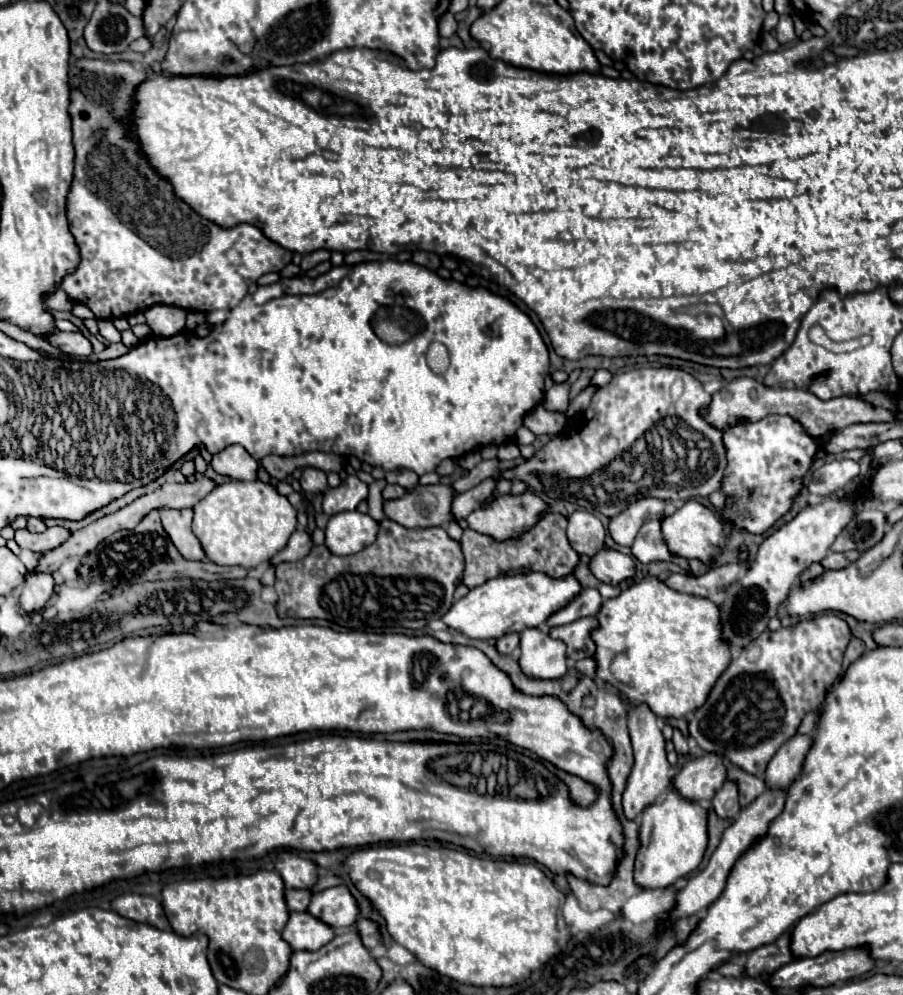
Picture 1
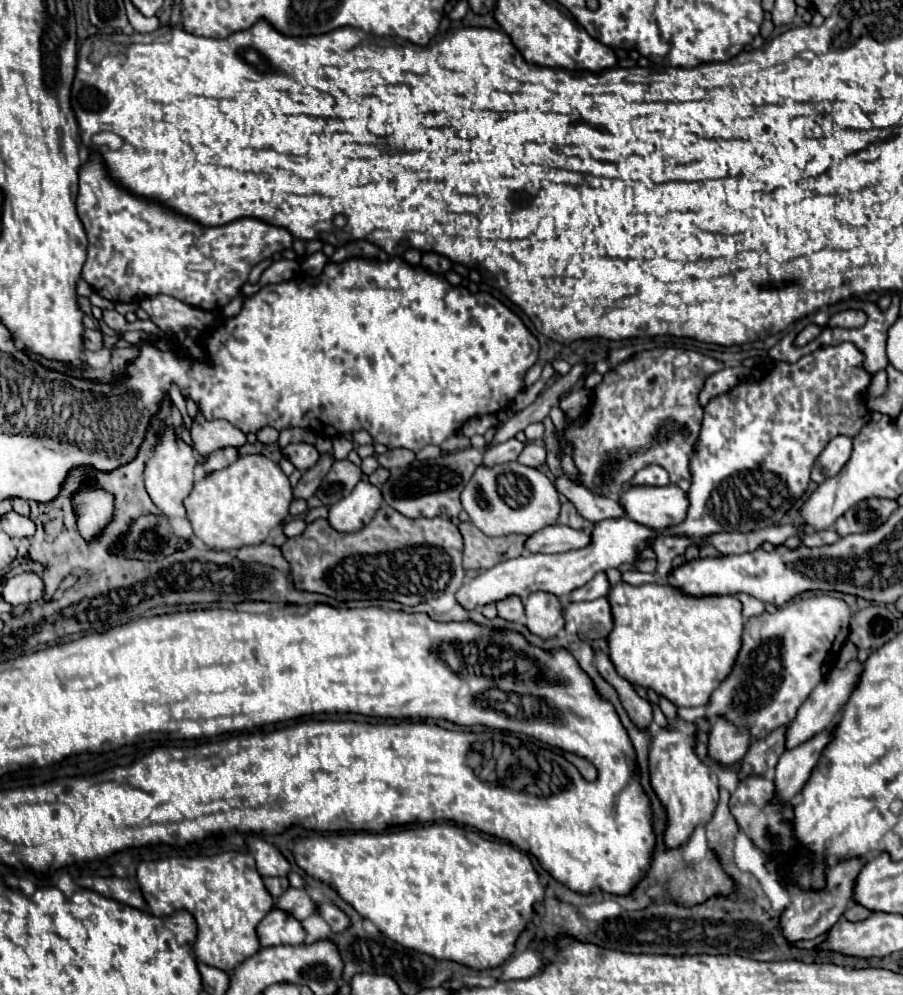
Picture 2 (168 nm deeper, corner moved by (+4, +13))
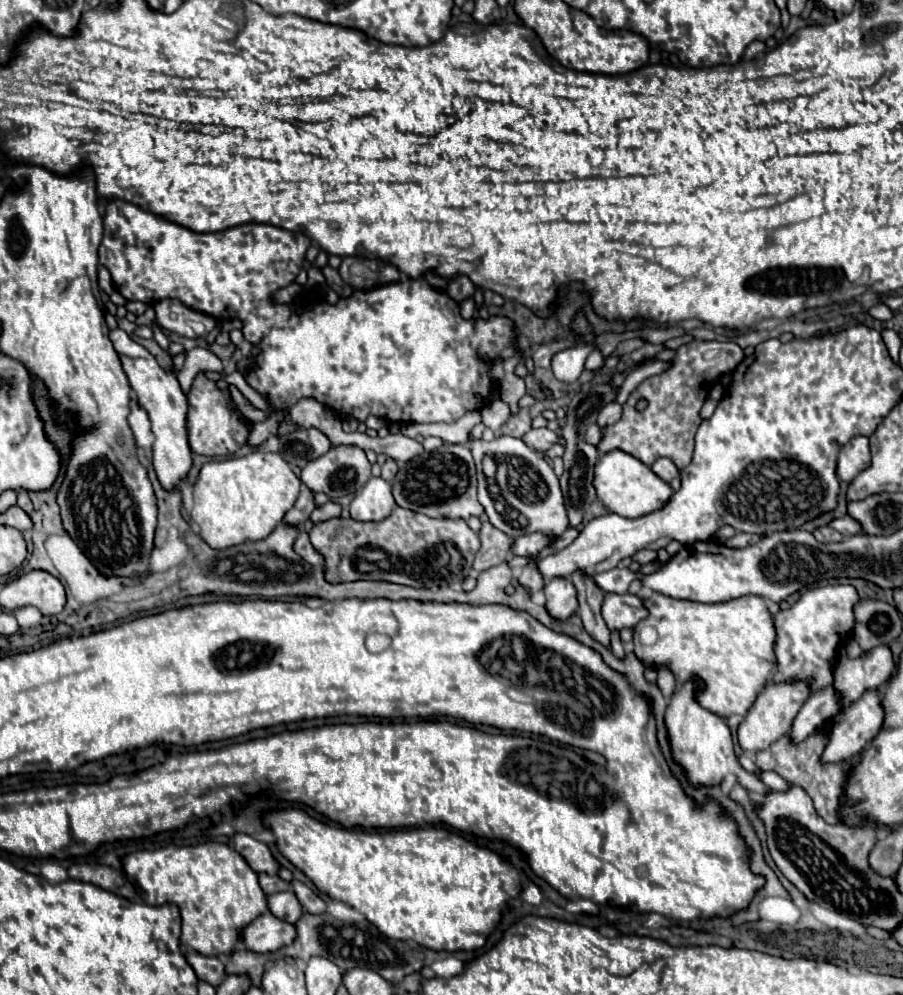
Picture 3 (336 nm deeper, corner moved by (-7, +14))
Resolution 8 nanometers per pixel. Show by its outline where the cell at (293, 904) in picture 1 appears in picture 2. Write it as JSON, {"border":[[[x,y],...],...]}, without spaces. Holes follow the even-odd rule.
{"border":[[[264,877],[262,881],[264,881],[264,887],[268,889],[268,893],[270,893],[274,899],[280,897],[280,895],[290,887],[284,877]]]}

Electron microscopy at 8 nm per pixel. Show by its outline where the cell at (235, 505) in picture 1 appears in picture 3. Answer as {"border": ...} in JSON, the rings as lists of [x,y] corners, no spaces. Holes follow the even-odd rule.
{"border":[[[251,452],[243,458],[231,458],[231,460],[217,460],[207,462],[201,468],[201,474],[193,488],[193,512],[191,518],[199,526],[201,538],[215,550],[225,550],[237,544],[243,544],[245,540],[265,540],[281,522],[287,510],[293,508],[293,504],[299,498],[301,480],[293,474],[289,464],[273,452]]]}

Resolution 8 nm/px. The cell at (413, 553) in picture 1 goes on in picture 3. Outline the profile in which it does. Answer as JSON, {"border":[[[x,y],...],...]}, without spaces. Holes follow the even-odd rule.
{"border":[[[395,508],[381,522],[331,518],[309,532],[313,548],[325,558],[325,580],[331,584],[381,580],[409,588],[441,588],[463,582],[479,550],[479,536],[465,520],[429,518],[405,508]]]}

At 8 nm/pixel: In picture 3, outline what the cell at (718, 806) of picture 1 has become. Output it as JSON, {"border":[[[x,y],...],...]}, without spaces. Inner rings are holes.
{"border":[[[827,688],[823,692],[815,692],[811,694],[803,708],[797,712],[791,730],[787,732],[791,744],[799,744],[801,740],[809,738],[817,728],[821,728],[825,724],[825,720],[833,718],[835,714],[839,714],[839,700],[833,688]]]}

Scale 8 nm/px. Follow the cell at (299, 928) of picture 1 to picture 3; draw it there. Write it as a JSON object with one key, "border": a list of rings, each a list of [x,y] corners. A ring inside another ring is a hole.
{"border":[[[265,912],[245,928],[243,942],[253,952],[275,952],[283,946],[289,946],[295,936],[297,932],[293,924],[279,920],[271,912]]]}

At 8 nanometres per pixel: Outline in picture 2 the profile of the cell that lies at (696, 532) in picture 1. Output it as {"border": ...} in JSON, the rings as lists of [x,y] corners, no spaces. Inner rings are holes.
{"border":[[[630,485],[620,495],[620,505],[632,521],[664,529],[684,521],[688,499],[678,485]]]}

